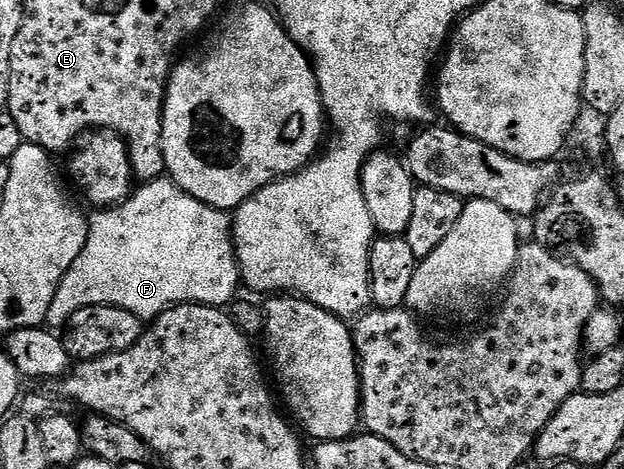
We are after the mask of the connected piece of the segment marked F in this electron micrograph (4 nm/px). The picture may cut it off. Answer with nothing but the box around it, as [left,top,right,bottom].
[48,177,240,328]

